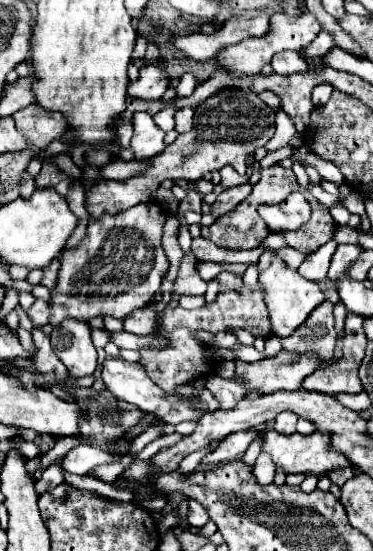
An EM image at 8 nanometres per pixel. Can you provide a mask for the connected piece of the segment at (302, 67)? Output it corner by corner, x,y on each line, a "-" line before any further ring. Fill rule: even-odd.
284,50
284,52
276,54
276,58
272,58
270,66
276,74
294,74
294,72
306,72
308,70
308,64
294,50

